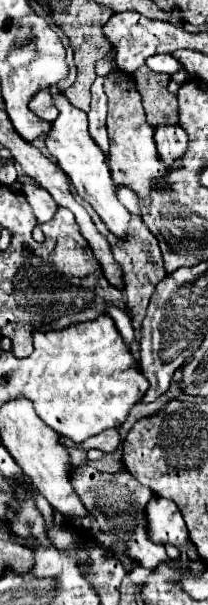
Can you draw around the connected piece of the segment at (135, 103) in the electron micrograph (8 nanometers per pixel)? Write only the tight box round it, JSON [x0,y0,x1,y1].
[105,77,167,205]

